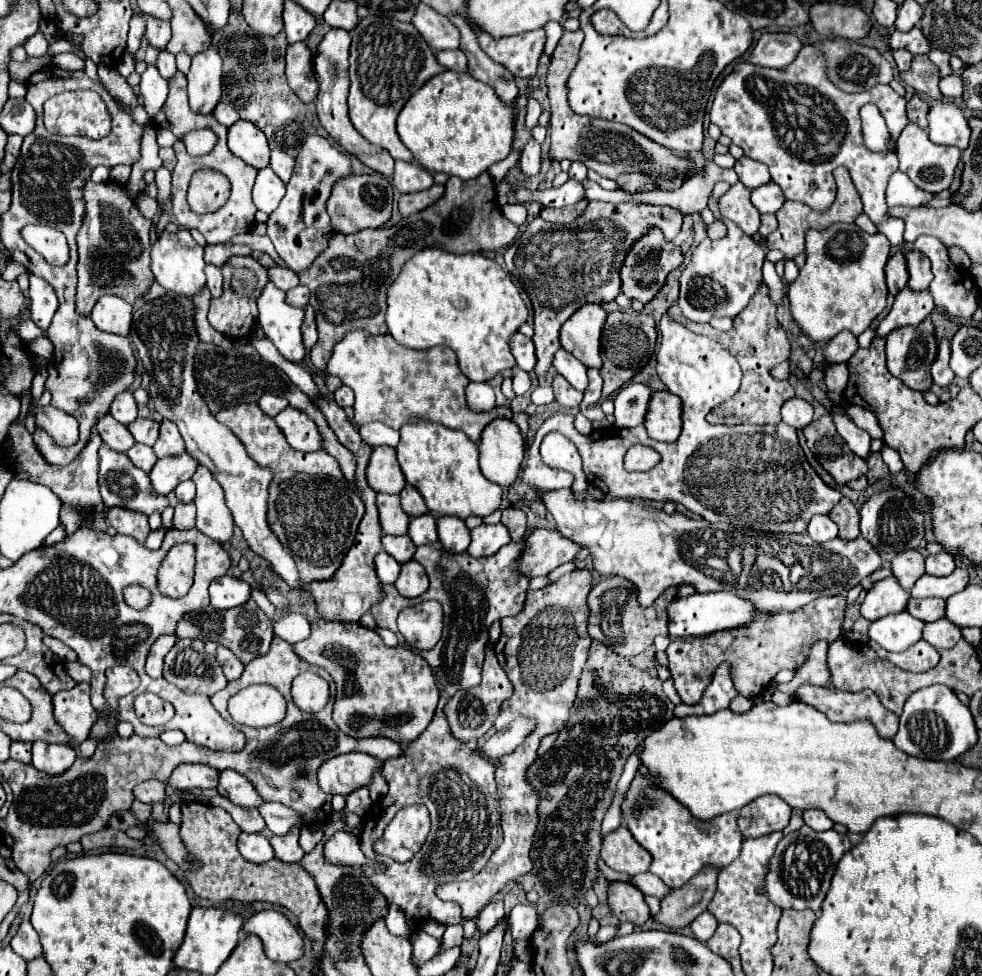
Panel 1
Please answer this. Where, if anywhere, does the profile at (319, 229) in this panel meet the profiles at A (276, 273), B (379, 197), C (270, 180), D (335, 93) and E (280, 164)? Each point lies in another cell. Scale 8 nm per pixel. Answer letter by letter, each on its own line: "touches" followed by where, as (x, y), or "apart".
A: touches (292, 270)
B: touches (330, 196)
C: touches (280, 200)
D: touches (339, 146)
E: touches (292, 171)

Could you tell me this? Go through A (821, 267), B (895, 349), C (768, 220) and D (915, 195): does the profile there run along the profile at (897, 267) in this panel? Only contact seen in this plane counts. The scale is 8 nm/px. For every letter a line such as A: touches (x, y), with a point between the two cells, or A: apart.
A: touches (885, 275)
B: apart
C: apart
D: apart

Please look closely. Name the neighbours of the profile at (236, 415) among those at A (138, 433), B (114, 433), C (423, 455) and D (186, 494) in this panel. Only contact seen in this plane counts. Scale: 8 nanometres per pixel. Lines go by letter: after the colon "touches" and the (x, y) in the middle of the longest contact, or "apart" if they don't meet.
A: apart
B: apart
C: apart
D: apart

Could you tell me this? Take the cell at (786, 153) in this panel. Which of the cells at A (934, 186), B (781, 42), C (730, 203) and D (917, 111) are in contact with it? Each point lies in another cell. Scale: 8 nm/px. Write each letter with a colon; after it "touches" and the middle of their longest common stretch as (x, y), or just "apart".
A: touches (897, 160)
B: touches (776, 67)
C: apart
D: touches (906, 112)

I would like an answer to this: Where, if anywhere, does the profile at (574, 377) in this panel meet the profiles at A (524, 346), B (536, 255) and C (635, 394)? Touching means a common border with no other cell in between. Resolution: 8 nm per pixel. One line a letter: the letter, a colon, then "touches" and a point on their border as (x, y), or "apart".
A: apart
B: touches (554, 354)
C: apart

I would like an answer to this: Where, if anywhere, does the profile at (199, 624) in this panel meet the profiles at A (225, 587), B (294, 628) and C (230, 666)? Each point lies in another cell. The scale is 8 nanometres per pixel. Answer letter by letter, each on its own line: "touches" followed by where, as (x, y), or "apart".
A: touches (230, 608)
B: touches (273, 628)
C: touches (232, 653)

